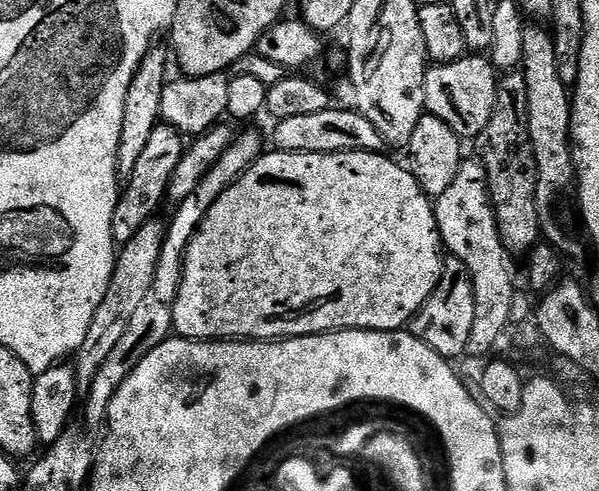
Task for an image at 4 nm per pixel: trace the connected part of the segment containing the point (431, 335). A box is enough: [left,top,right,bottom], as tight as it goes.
[409,257,477,361]

